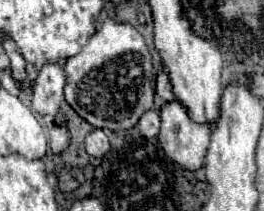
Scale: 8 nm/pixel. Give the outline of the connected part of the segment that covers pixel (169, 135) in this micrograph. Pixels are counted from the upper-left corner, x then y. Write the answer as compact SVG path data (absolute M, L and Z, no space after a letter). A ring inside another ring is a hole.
M181 101L161 107L161 131L157 135L165 155L185 171L197 171L205 165L211 123L195 123Z

